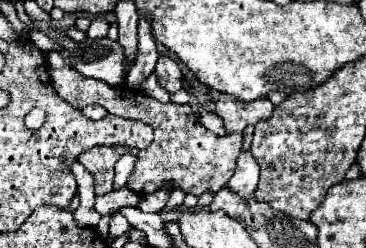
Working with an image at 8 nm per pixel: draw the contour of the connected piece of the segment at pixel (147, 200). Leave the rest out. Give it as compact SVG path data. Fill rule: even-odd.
M166 182L166 186L160 186L154 194L144 194L138 208L144 212L160 212L166 206L172 188L174 186L170 186L170 182Z

